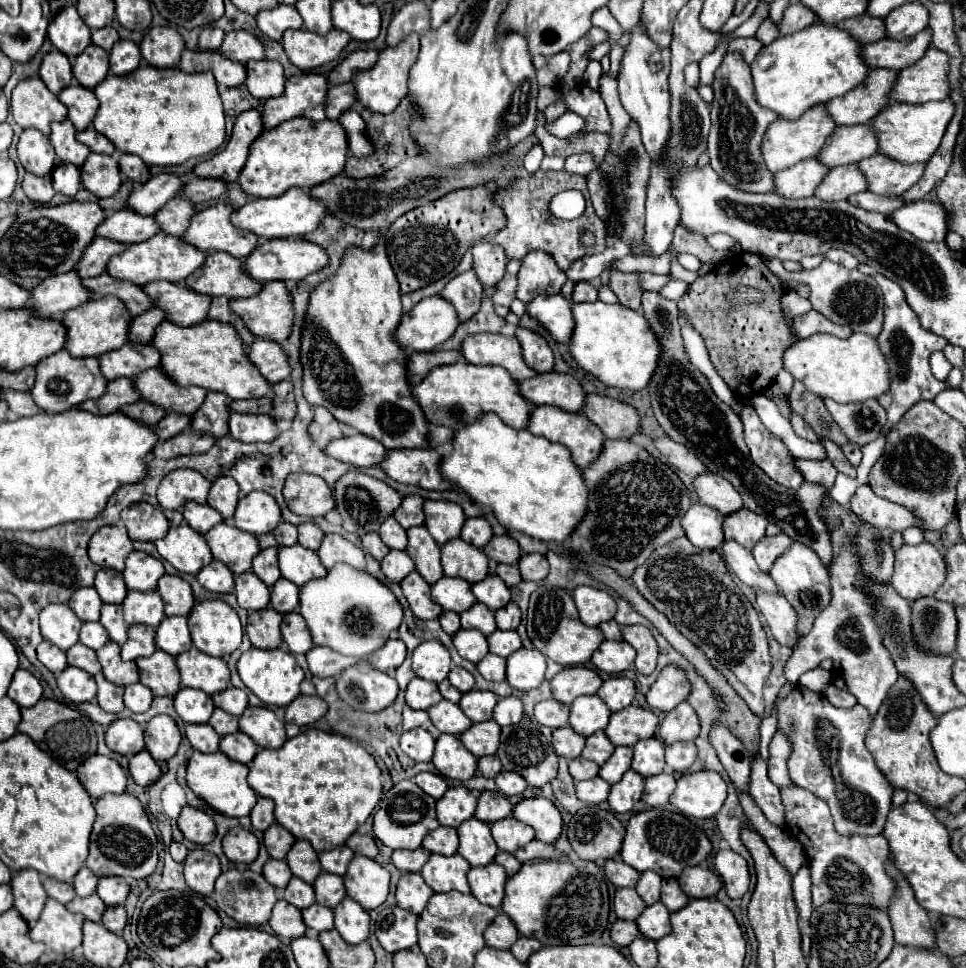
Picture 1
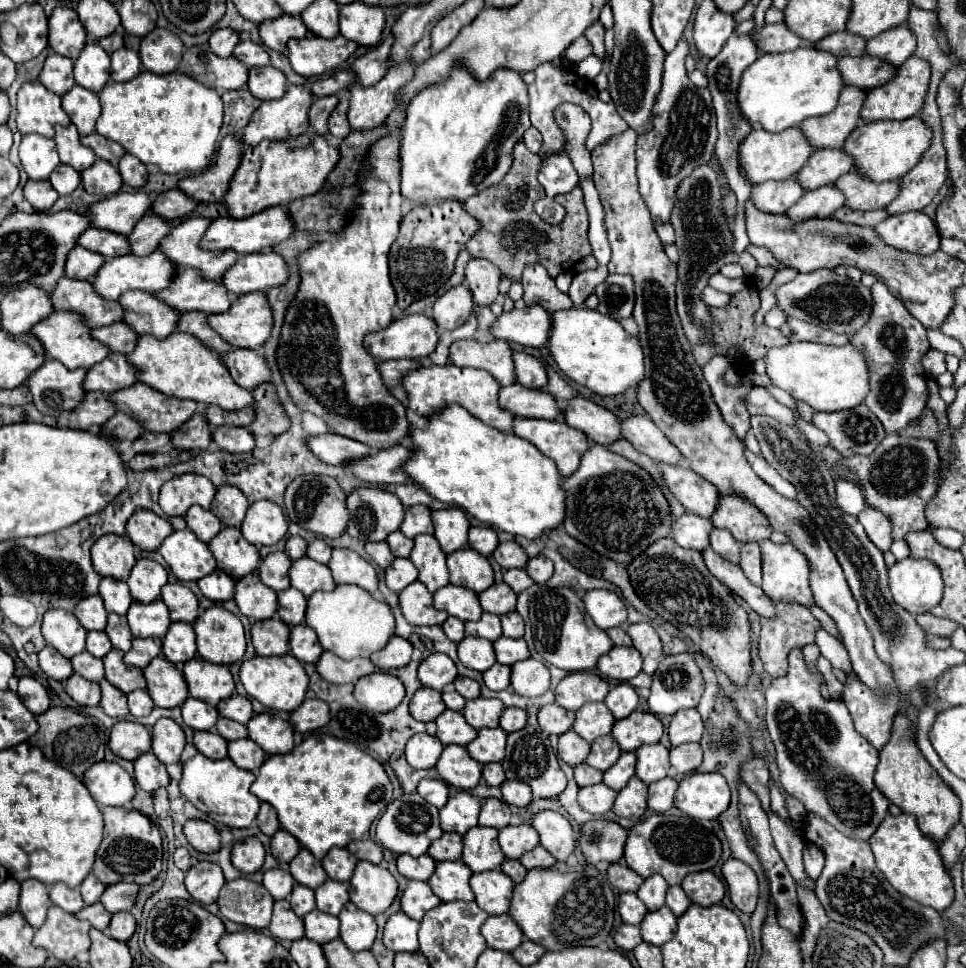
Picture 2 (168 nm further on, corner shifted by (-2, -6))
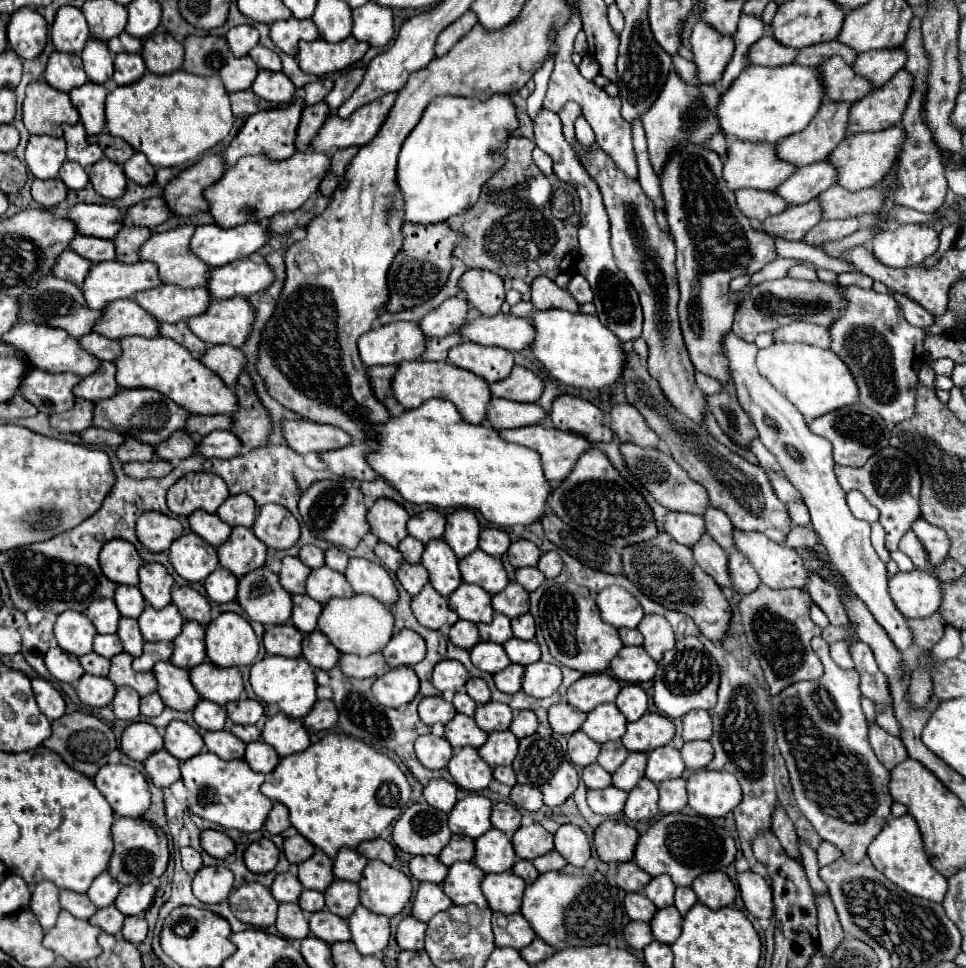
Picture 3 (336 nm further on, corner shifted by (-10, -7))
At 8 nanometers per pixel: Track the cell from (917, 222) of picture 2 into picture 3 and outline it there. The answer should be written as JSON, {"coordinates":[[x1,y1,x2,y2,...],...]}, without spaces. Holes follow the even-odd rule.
{"coordinates":[[898,225,896,229,878,231,872,243,876,259,890,267,908,267,908,265,922,265,928,257,938,251,938,233,928,225]]}

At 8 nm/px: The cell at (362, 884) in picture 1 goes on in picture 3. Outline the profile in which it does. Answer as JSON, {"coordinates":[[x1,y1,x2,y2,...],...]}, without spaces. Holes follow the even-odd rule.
{"coordinates":[[368,861,360,879,360,903,388,917,398,915,412,895,410,879,396,867,382,861]]}

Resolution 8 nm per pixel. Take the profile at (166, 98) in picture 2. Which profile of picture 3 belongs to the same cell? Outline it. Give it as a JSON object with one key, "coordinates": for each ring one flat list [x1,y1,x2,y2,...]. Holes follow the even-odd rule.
{"coordinates":[[174,71,170,75,154,75,146,73,140,81,132,85,116,87,106,97,106,129,110,135,120,137,132,145,134,151,140,151,148,157,148,161,160,167,180,167,190,161,196,161,204,151,212,149,220,143,232,129,234,117,230,111,228,93,218,77,198,77,186,71]]}

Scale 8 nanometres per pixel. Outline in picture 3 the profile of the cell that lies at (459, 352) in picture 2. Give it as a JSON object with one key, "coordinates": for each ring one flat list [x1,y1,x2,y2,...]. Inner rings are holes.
{"coordinates":[[464,341,450,349,448,361,460,369,468,369,490,383,504,381,514,367,514,357,508,349,474,345,472,341]]}

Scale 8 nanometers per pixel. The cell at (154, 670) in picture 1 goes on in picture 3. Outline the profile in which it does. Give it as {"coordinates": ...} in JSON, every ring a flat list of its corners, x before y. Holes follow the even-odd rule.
{"coordinates":[[158,661,152,671,158,681,158,695,166,707,172,707,176,711,194,709,200,697,190,683,188,669,176,667,170,661]]}

